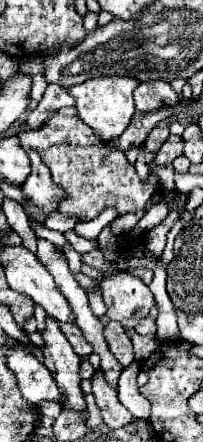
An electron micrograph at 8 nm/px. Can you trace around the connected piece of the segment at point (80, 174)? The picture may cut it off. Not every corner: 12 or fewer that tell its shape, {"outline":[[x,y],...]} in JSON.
{"outline":[[79,117],[19,131],[85,221],[135,213],[159,191]]}

